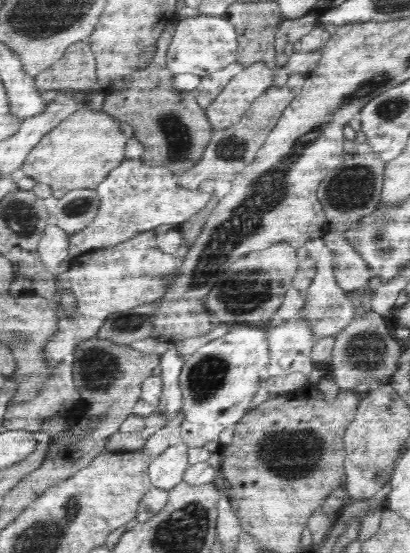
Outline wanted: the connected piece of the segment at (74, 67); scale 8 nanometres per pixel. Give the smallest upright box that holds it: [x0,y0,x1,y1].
[35,41,100,97]

